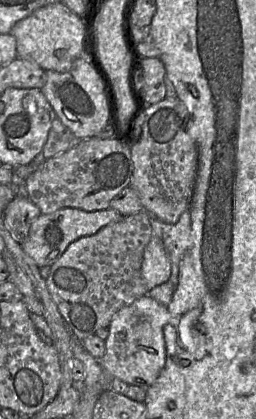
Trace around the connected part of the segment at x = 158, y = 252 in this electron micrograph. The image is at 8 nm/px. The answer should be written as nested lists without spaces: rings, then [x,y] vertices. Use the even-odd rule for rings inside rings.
[[[153,235],[146,245],[141,266],[141,275],[148,290],[169,280],[171,263],[162,239]]]

